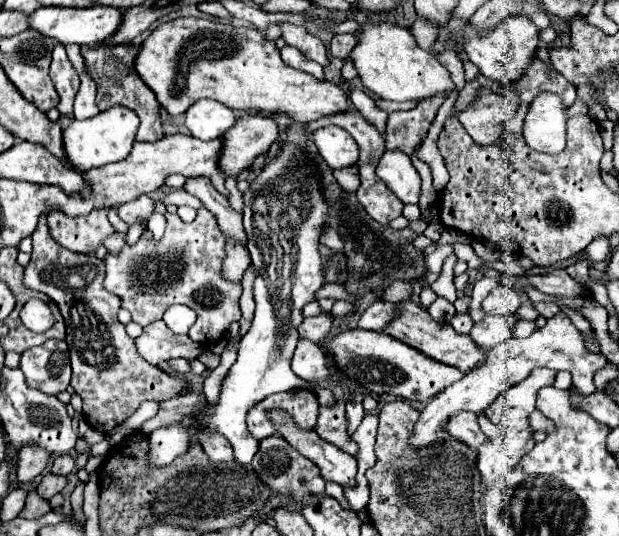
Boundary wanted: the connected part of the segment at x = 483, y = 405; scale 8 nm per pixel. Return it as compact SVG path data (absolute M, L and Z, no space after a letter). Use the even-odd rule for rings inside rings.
M559 311L555 317L547 319L545 327L537 329L533 335L529 335L525 339L511 337L509 341L493 347L489 351L485 365L481 365L481 369L473 369L473 373L465 373L465 377L461 381L449 385L445 391L441 391L437 397L433 397L427 403L427 407L423 409L421 417L417 419L413 433L409 435L407 447L413 451L419 451L433 443L447 441L451 435L447 433L445 423L453 415L457 415L459 411L469 411L469 413L481 415L497 395L501 395L509 387L523 381L535 367L547 367L553 371L569 371L573 377L573 385L581 393L591 395L595 391L593 375L601 369L601 355L595 355L585 347L583 333L571 323L567 313Z

